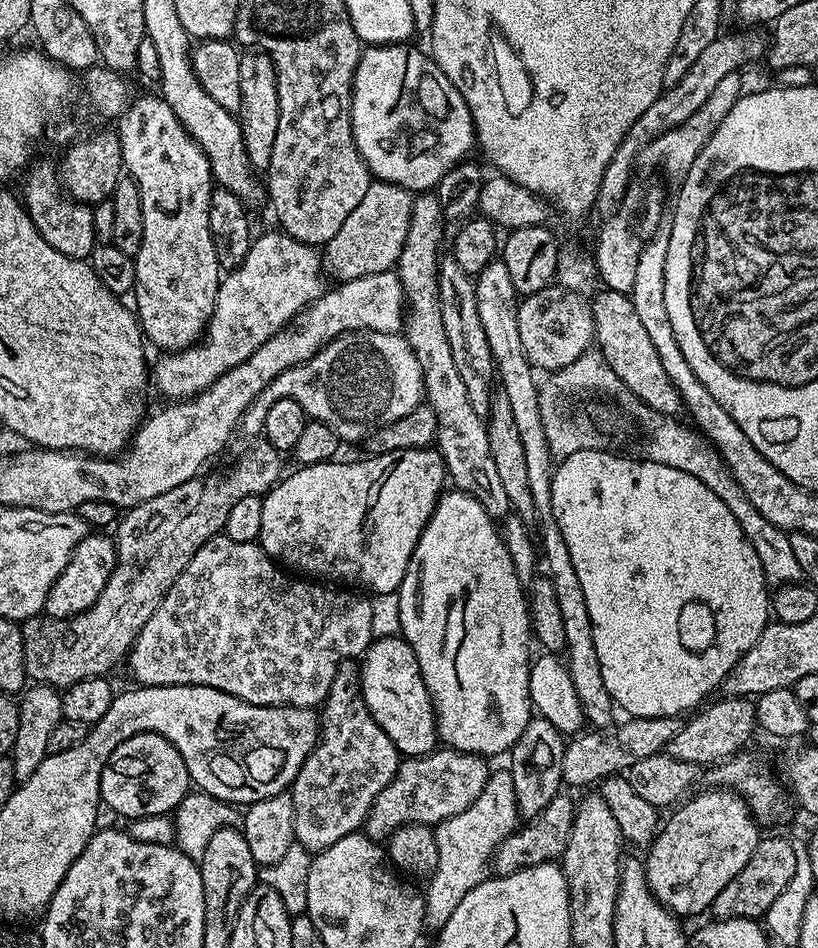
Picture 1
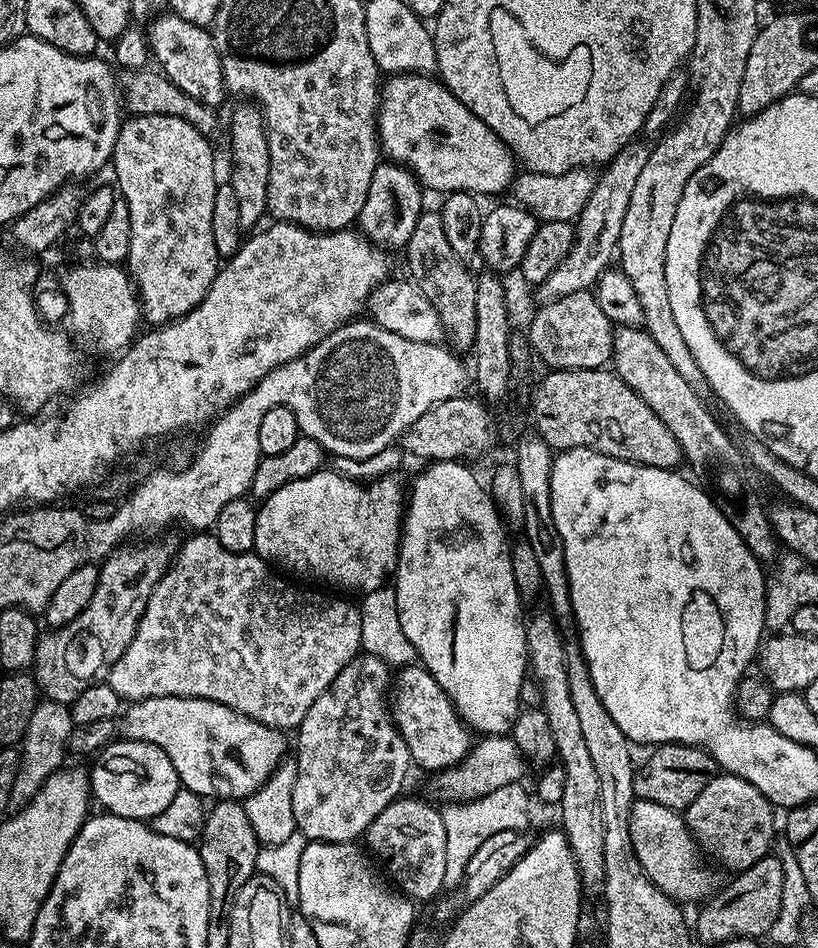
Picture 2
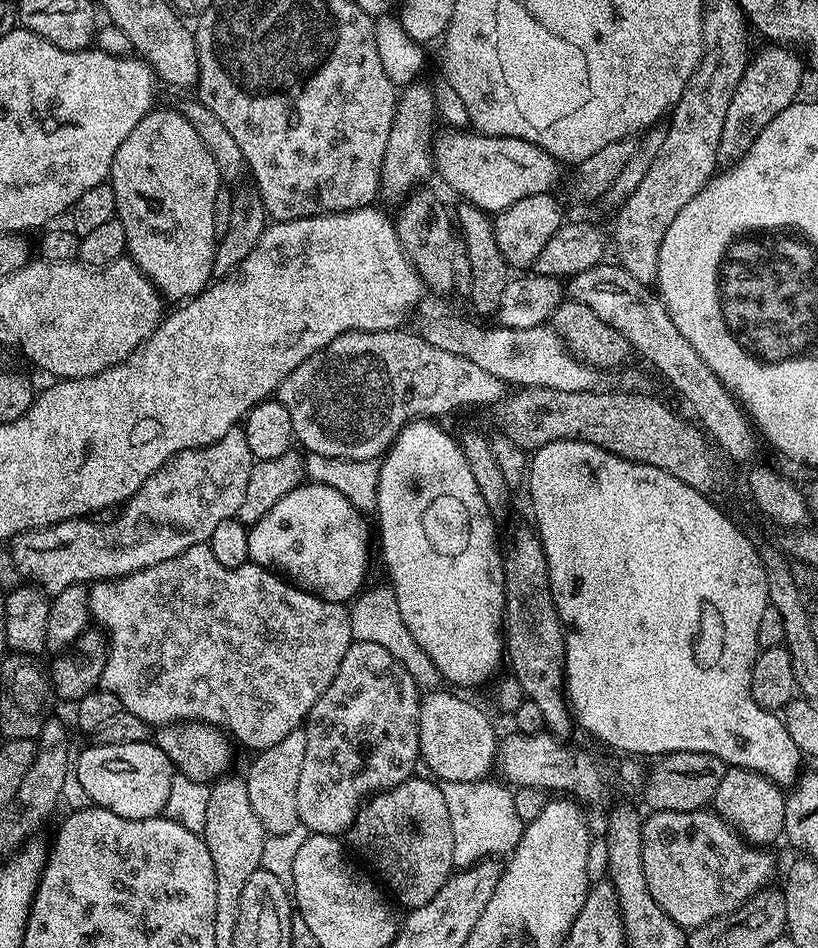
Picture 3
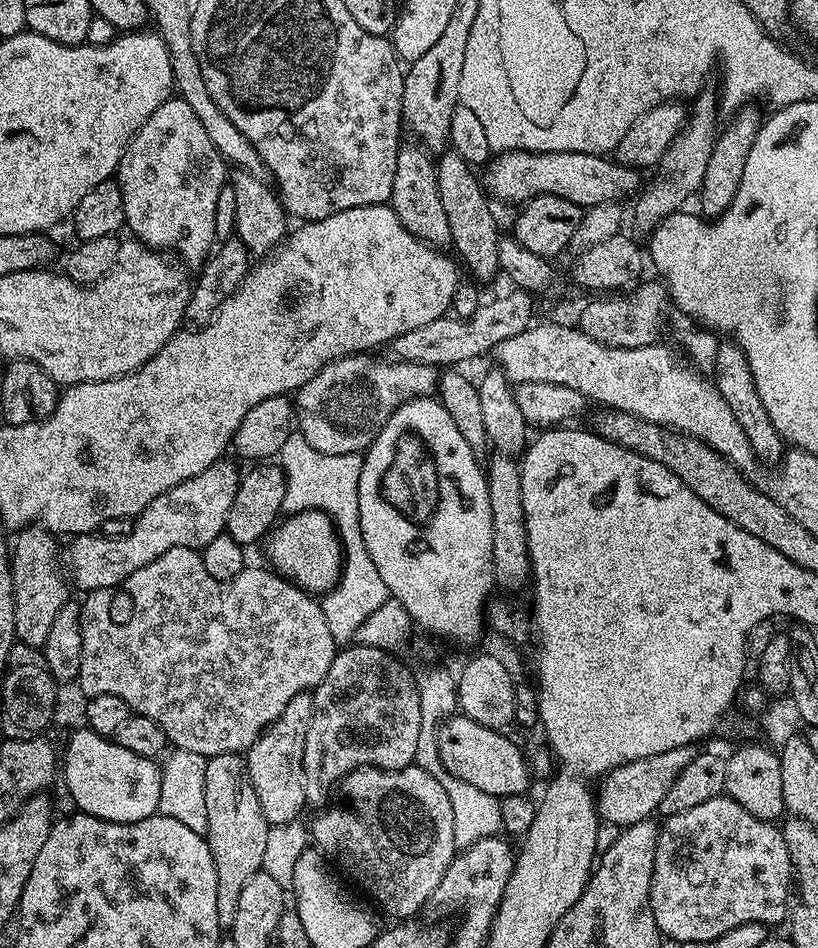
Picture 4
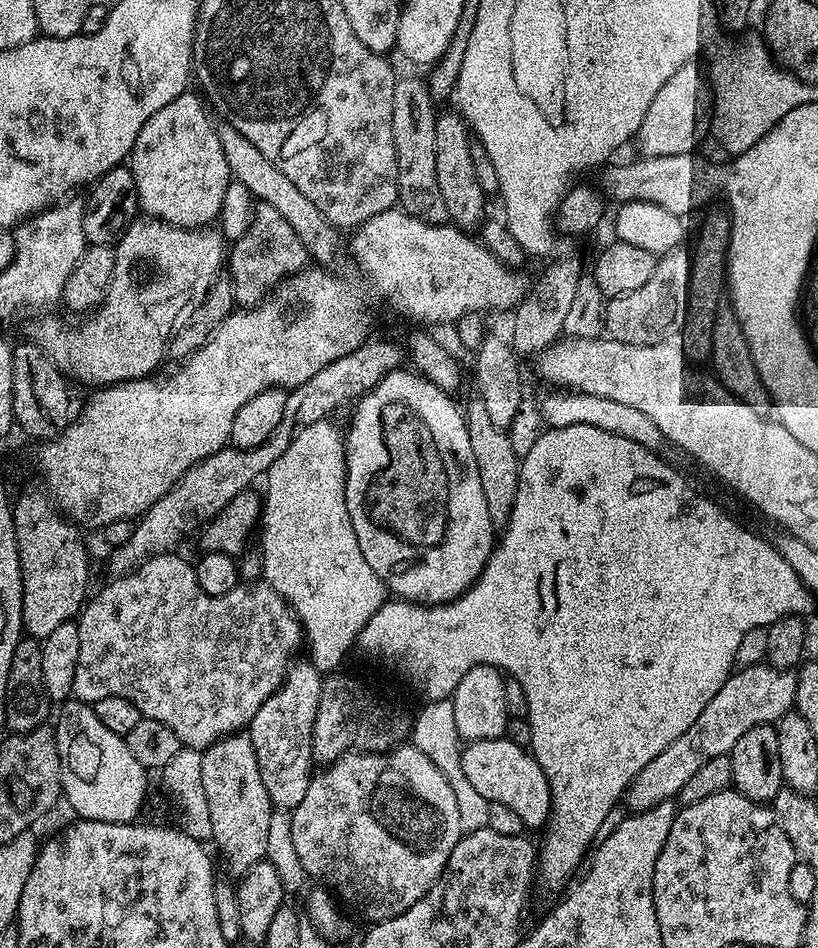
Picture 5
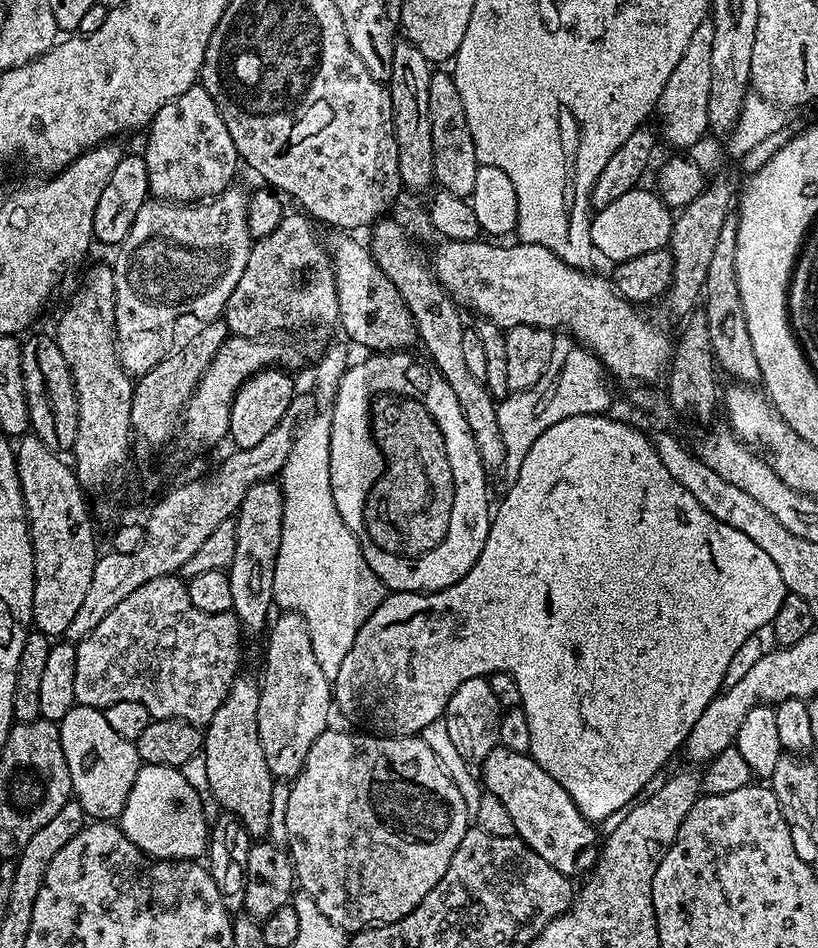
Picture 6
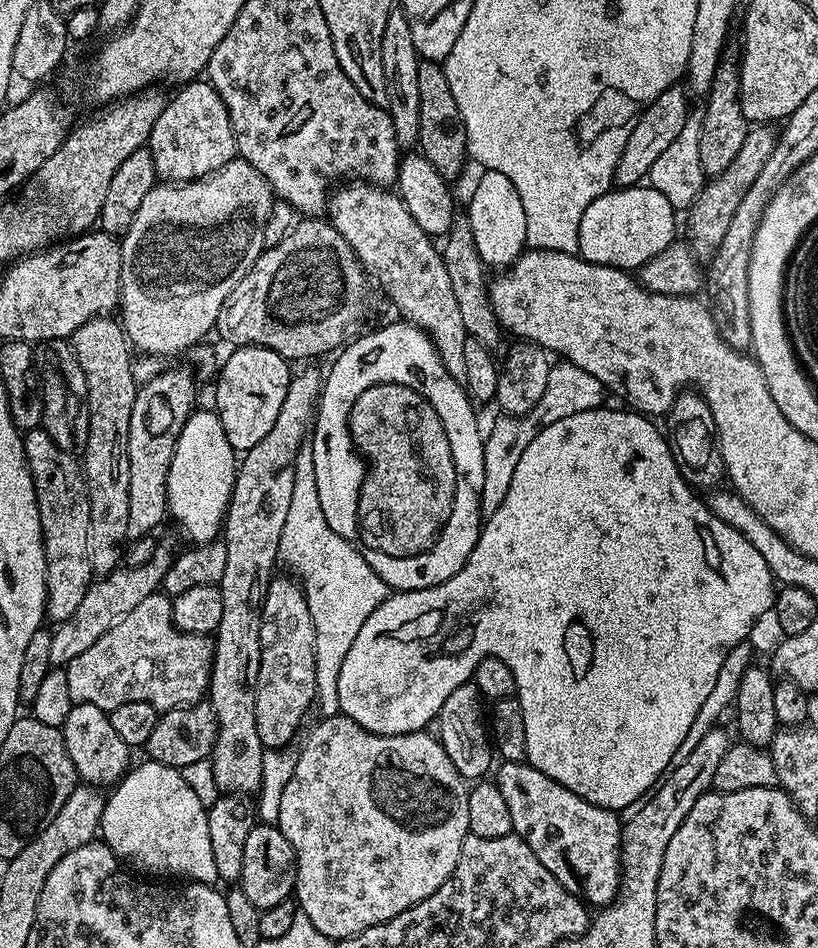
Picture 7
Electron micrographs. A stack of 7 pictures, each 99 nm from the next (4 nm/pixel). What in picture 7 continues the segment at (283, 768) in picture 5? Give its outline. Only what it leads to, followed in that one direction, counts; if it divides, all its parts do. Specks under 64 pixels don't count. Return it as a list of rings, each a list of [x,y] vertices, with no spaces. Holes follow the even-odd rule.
[[[277,575],[270,582],[266,590],[266,602],[262,606],[262,618],[260,619],[260,665],[258,666],[258,686],[256,687],[256,717],[258,718],[258,738],[262,738],[265,749],[286,748],[293,743],[296,731],[308,712],[308,707],[316,704],[316,675],[314,674],[314,622],[310,618],[310,606],[306,606],[306,594],[300,589],[299,583],[291,575]]]

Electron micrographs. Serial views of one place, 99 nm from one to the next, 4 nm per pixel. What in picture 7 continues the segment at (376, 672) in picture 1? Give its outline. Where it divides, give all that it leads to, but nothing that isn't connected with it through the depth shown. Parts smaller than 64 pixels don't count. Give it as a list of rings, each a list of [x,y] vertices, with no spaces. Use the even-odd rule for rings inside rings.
[[[506,760],[495,769],[494,783],[502,790],[502,798],[506,798],[506,807],[510,810],[510,822],[515,835],[523,838],[526,846],[534,850],[538,862],[562,882],[562,886],[570,894],[579,896],[585,905],[603,906],[612,903],[620,891],[620,829],[622,820],[611,808],[598,806],[591,799],[578,792],[571,792],[566,786],[554,782],[542,770],[524,760]]]

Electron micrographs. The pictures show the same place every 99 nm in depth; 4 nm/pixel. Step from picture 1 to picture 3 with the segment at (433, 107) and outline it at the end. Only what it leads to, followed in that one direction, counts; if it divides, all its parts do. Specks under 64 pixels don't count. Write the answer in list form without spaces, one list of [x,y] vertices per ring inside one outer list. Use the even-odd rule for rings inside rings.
[[[479,130],[472,132],[444,132],[434,140],[434,168],[440,176],[467,203],[482,209],[483,212],[495,214],[514,206],[527,196],[551,193],[556,179],[560,176],[561,161],[555,160],[545,148],[526,142],[513,136],[490,136]]]

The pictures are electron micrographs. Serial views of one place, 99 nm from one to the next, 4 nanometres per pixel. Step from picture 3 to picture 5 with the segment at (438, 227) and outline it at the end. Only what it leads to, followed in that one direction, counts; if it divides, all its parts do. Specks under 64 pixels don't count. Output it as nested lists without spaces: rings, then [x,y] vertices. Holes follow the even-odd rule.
[[[401,75],[394,86],[394,154],[398,166],[398,204],[414,218],[427,224],[442,224],[448,220],[446,201],[438,190],[438,173],[434,167],[434,122],[438,115],[437,105],[428,93],[427,83],[416,76]]]

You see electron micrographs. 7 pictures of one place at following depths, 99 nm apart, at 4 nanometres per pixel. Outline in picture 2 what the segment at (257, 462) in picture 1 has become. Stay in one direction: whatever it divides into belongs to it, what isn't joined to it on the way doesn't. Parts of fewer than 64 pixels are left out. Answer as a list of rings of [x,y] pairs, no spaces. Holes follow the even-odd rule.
[[[128,542],[116,549],[107,560],[103,561],[100,573],[100,585],[96,588],[94,598],[90,598],[88,608],[78,614],[68,624],[60,628],[52,628],[41,635],[36,651],[34,675],[43,695],[59,704],[72,705],[82,694],[82,690],[90,690],[90,686],[105,683],[112,668],[122,658],[122,654],[130,646],[136,628],[140,625],[140,617],[144,615],[144,607],[156,589],[157,573],[152,573],[152,564],[148,561],[148,552],[139,548],[139,543]]]

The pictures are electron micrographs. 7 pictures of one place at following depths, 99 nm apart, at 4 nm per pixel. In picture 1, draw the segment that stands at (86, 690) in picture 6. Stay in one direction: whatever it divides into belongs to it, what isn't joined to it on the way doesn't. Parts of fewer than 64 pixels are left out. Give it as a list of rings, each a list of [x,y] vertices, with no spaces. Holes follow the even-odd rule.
[[[223,534],[210,537],[194,554],[194,558],[190,558],[190,566],[186,566],[186,570],[182,570],[182,574],[174,582],[174,586],[170,586],[170,590],[162,598],[158,610],[154,610],[154,614],[150,614],[150,622],[146,622],[146,626],[142,626],[130,653],[132,676],[136,679],[133,681],[140,686],[201,684],[210,686],[214,690],[222,690],[226,694],[230,694],[242,702],[250,702],[254,706],[315,709],[317,706],[323,705],[340,663],[343,660],[356,660],[363,657],[364,651],[374,639],[371,630],[371,599],[356,590],[339,592],[336,589],[339,587],[325,586],[323,583],[309,582],[307,579],[304,579],[305,581],[295,580],[292,576],[283,576],[279,571],[283,572],[276,561],[264,553],[259,543],[234,542]]]

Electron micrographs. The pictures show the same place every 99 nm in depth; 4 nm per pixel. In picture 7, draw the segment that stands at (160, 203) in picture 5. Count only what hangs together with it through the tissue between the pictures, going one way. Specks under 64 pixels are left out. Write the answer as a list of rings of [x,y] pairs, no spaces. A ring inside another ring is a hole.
[[[197,78],[184,88],[158,114],[147,148],[151,150],[157,177],[164,182],[201,180],[237,159],[236,139],[226,106],[207,79]]]

